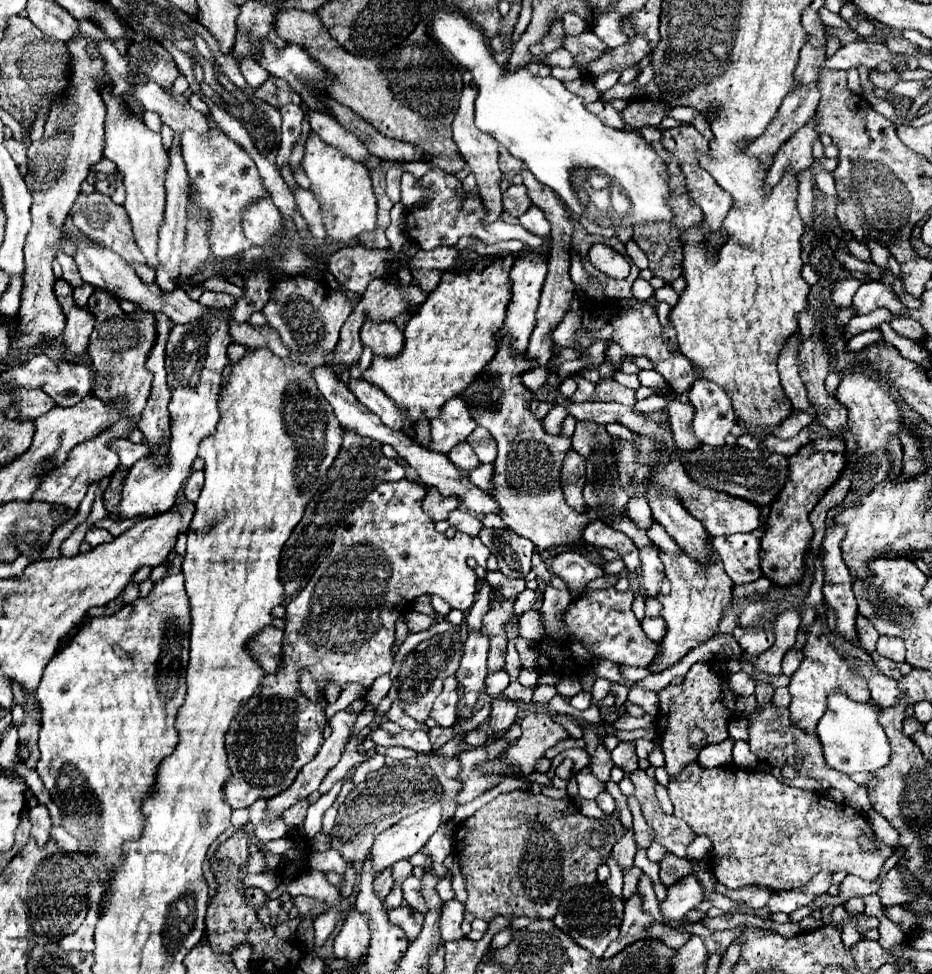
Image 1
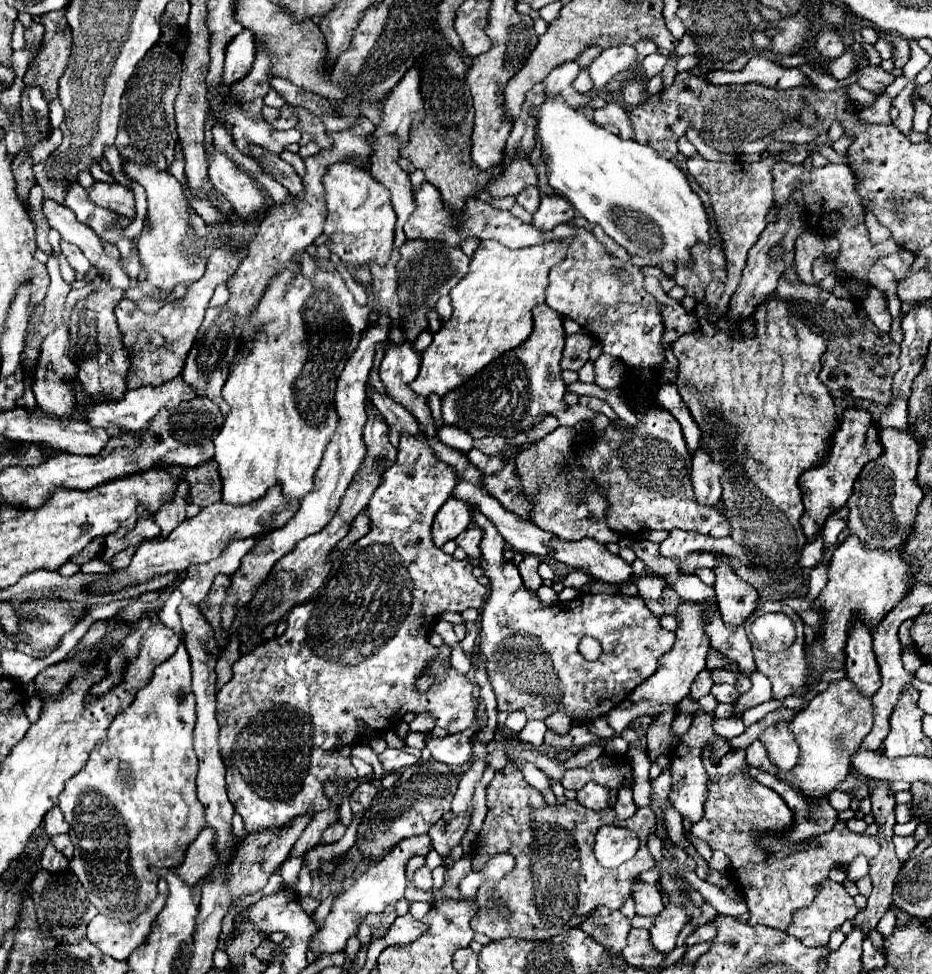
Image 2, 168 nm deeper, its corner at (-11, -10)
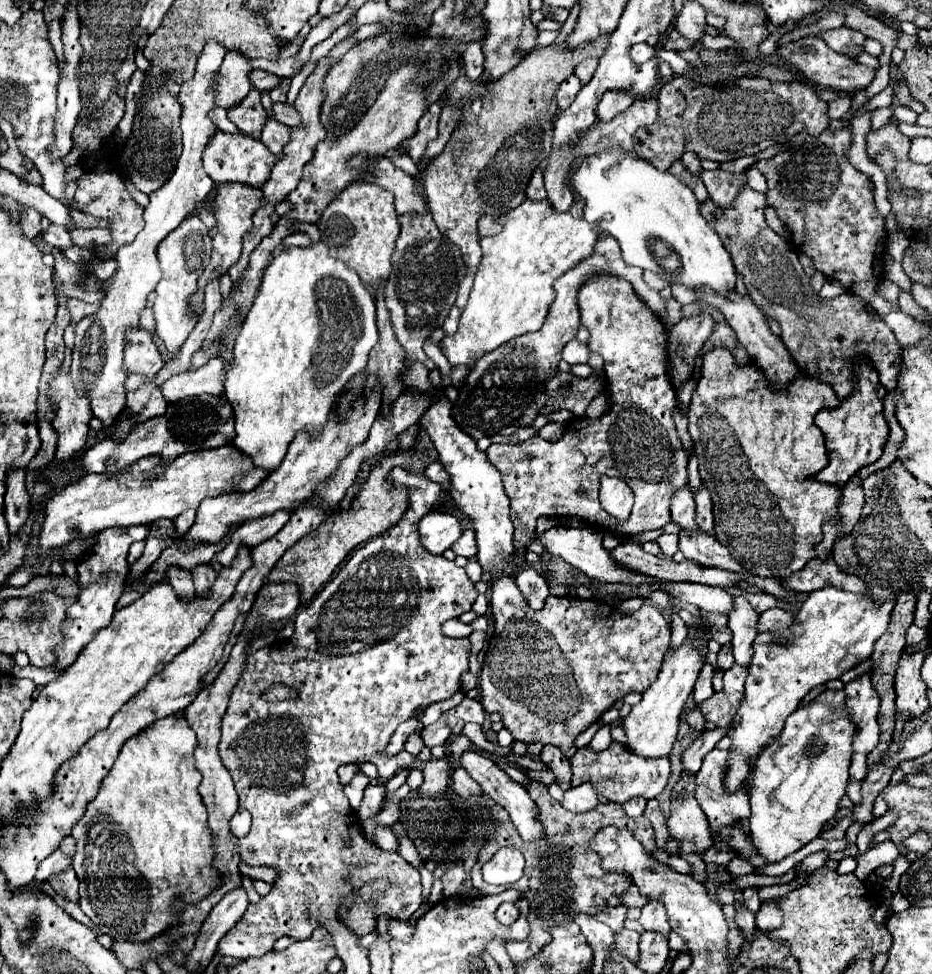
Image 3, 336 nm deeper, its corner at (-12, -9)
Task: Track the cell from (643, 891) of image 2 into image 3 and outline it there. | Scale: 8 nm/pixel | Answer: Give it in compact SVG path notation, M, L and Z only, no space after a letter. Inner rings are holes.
M648 901L644 907L642 907L642 915L640 915L640 925L646 929L646 931L660 931L668 937L670 933L670 925L668 925L668 917L666 917L666 909L660 901Z

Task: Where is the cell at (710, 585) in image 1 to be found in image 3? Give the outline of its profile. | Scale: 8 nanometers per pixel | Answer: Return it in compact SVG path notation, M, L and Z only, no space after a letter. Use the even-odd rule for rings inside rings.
M682 643L678 647L670 647L662 657L662 667L656 681L642 693L642 701L632 707L630 715L624 719L622 727L626 731L626 747L644 757L668 757L678 733L678 723L684 713L686 699L694 689L694 681L704 665L702 651L694 645Z

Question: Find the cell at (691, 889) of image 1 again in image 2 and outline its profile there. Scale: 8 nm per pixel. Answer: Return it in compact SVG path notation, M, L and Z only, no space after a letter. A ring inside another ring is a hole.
M667 906L653 922L649 934L655 950L667 954L675 948L677 934L687 924L687 912L679 906Z

